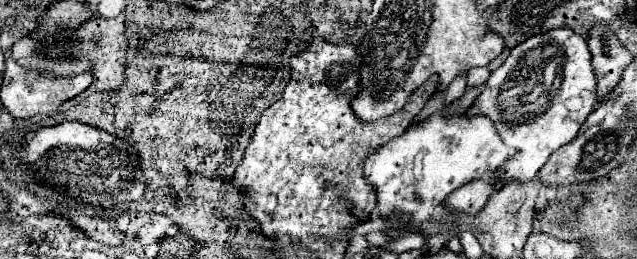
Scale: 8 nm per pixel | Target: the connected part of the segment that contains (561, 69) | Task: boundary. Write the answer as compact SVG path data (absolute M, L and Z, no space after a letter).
M556 28L554 32L528 38L522 46L518 44L506 62L490 74L484 90L466 110L466 116L482 114L490 118L502 142L516 150L512 158L498 166L494 184L500 188L510 182L532 182L550 154L578 134L596 102L596 76L582 36L570 28Z

